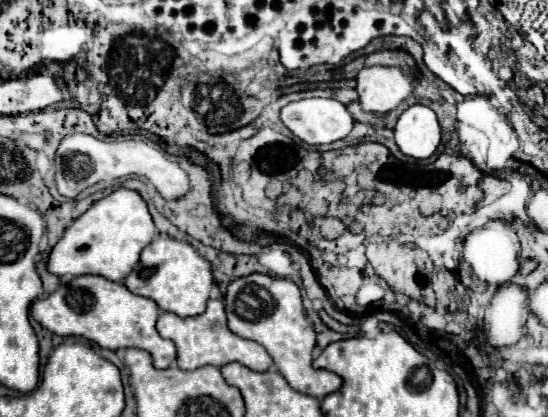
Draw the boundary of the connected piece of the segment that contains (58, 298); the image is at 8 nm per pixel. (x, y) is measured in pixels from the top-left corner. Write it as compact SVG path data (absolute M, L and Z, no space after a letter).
M85 274L61 284L45 300L37 300L31 306L31 316L57 336L83 336L107 350L145 350L151 354L155 368L169 368L175 362L175 344L163 340L155 330L159 306L149 298L129 292L121 282L111 282L103 276Z

